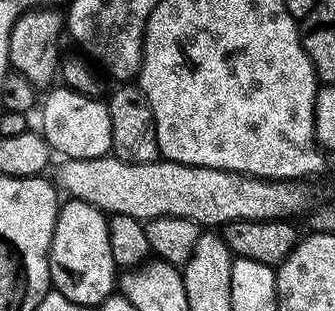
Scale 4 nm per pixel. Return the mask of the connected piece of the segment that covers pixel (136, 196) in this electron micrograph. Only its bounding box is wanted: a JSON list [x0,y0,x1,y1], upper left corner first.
[56,154,310,226]

